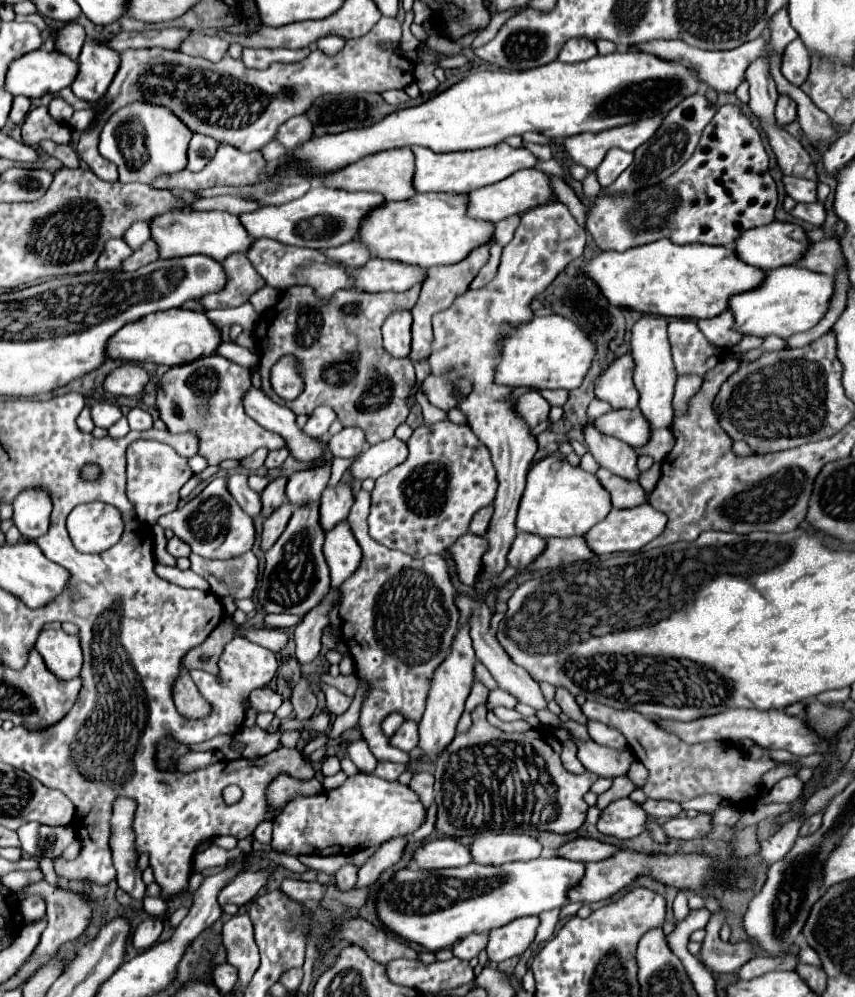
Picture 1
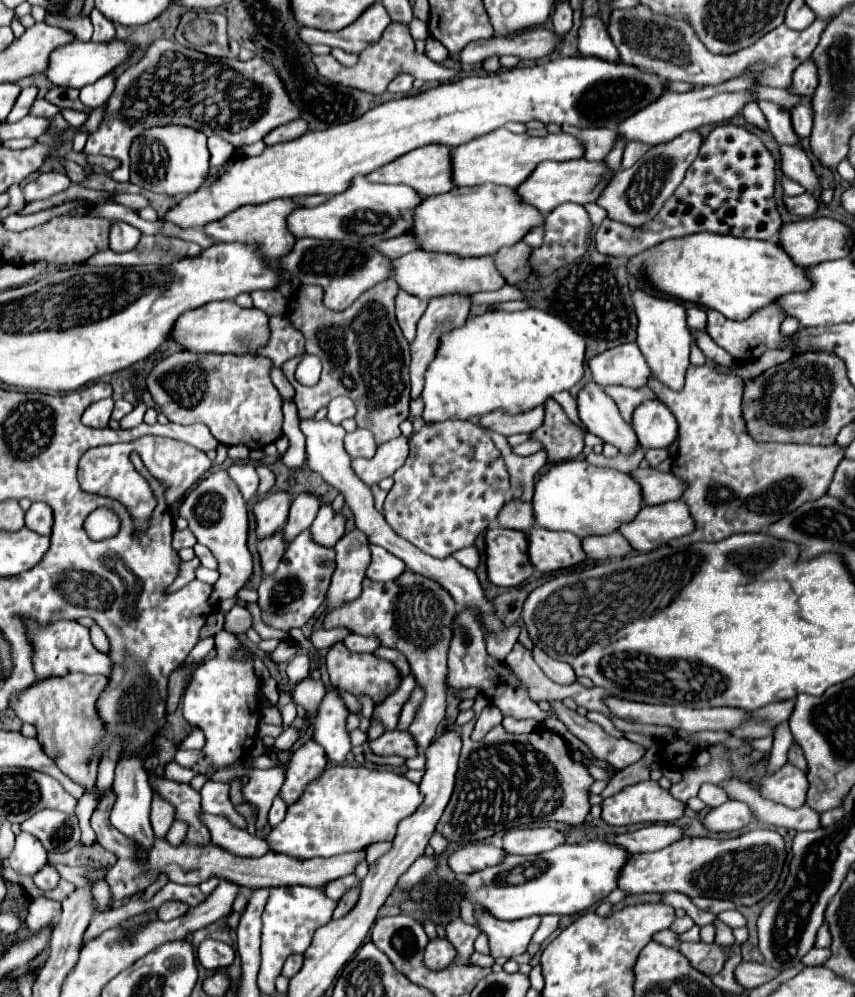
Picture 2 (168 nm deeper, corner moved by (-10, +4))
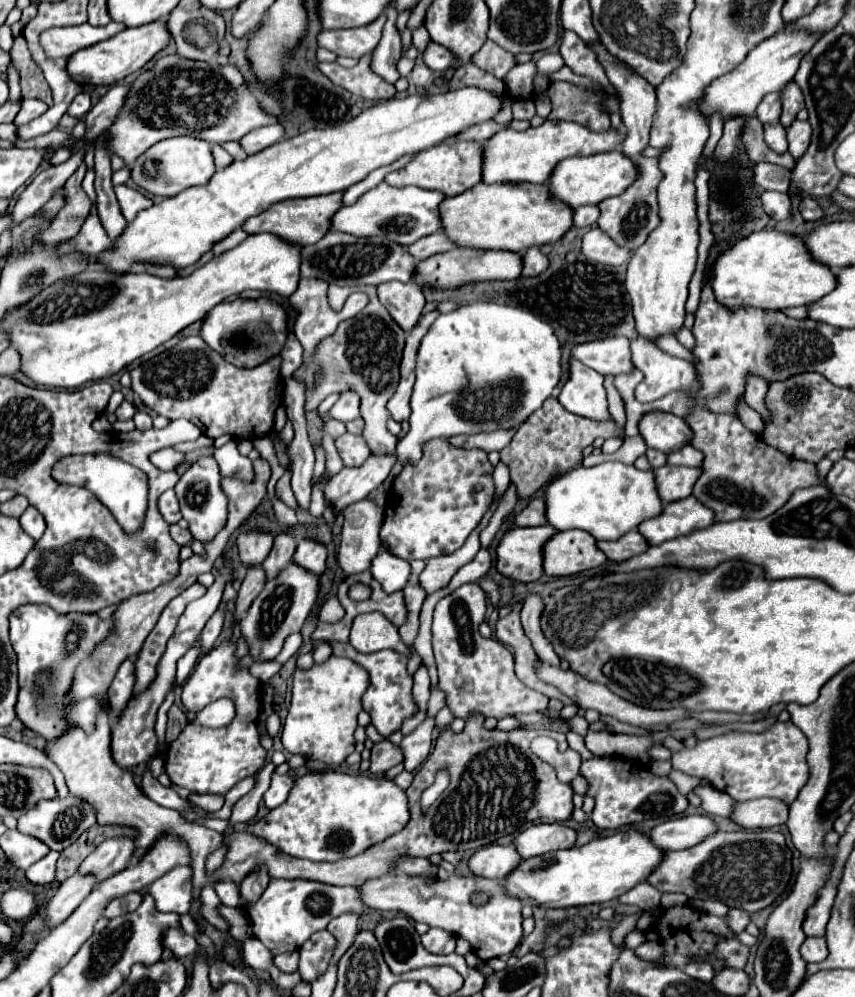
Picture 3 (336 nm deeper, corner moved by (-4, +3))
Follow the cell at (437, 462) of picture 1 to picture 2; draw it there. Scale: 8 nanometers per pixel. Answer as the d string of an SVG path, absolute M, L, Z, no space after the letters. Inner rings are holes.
M442 421L440 425L424 425L410 437L410 455L392 477L394 487L384 503L386 523L402 539L440 559L450 557L458 549L474 545L476 537L494 523L502 505L508 501L510 491L510 475L500 451L484 429L468 421Z

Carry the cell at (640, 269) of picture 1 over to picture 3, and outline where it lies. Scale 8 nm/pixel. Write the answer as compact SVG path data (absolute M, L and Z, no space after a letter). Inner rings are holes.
M762 230L738 238L724 248L710 266L716 302L730 312L738 308L786 310L790 306L808 306L826 296L836 286L836 276L828 266L814 262L804 240L776 230Z

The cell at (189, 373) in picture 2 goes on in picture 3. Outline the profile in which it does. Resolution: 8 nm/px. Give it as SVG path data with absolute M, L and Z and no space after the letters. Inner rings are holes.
M200 336L182 338L172 350L134 368L130 376L132 390L148 408L170 420L186 418L208 438L230 434L234 440L256 440L268 436L274 426L274 412L282 404L284 390L280 356L254 368L236 368L208 348Z

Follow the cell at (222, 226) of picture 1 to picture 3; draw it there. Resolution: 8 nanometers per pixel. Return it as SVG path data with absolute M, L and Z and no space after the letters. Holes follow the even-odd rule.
M342 192L326 194L326 196L312 196L312 198L282 200L282 202L276 202L274 206L270 206L268 210L264 210L262 214L248 218L242 228L248 234L270 232L270 234L282 238L288 244L298 244L298 246L314 244L314 242L318 242L328 232L328 228L330 228L330 216L342 206L340 196L342 196Z

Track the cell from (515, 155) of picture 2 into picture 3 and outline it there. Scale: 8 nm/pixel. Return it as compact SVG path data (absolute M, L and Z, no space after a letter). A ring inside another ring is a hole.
M546 120L538 128L528 128L516 132L512 128L502 128L482 146L482 182L530 182L544 184L554 168L564 158L570 156L590 156L598 152L610 152L620 146L624 140L622 130L608 132L590 132L588 128L574 122L550 122Z

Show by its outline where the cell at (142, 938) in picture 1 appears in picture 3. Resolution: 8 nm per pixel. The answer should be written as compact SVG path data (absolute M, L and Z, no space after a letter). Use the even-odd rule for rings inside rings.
M176 866L162 878L154 880L150 884L150 896L156 900L156 910L176 914L190 912L192 900L190 878L192 878L190 866Z

